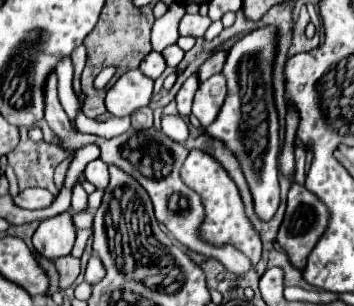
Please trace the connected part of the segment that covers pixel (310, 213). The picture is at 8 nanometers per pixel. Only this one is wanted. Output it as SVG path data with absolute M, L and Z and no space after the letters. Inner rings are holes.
M292 185L290 193L288 193L286 215L284 215L284 221L282 221L280 229L278 229L276 241L286 251L286 255L290 257L294 267L298 267L298 269L306 267L306 261L308 261L308 255L310 255L312 247L318 243L320 235L324 235L324 231L328 227L328 219L330 219L328 207L324 207L314 193L310 193L306 187Z

